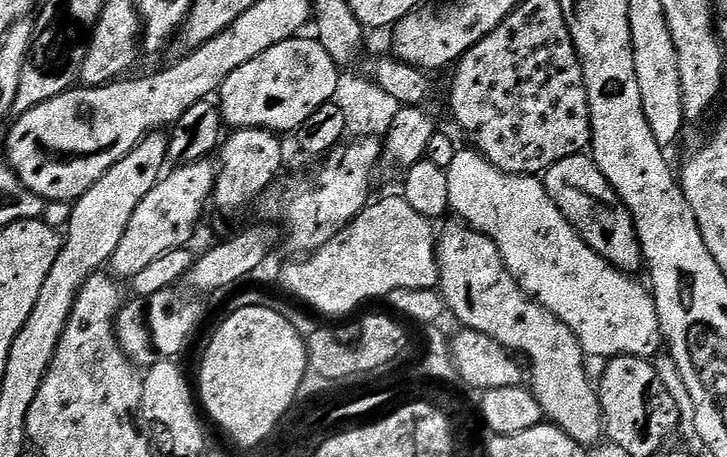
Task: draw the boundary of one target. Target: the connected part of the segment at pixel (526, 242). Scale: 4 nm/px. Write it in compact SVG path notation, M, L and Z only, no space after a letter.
M457 151L454 162L446 169L449 178L449 209L454 213L457 212L459 219L467 223L469 228L475 232L481 232L483 236L488 236L498 246L498 250L502 254L504 264L510 270L510 274L520 283L520 287L528 293L532 299L538 301L543 308L550 310L550 314L554 314L562 322L566 322L566 326L570 326L570 330L578 338L578 342L582 346L585 357L604 356L603 358L611 358L614 356L643 356L645 358L655 357L655 352L659 350L660 344L662 348L662 333L660 330L660 319L658 318L658 310L656 309L656 300L652 296L651 291L647 287L644 288L629 273L620 271L610 262L606 262L594 250L590 250L590 246L586 246L586 242L574 230L574 226L570 226L570 222L566 222L566 218L562 214L562 210L558 210L558 206L554 206L554 202L550 202L550 194L546 194L543 179L534 176L515 176L509 172L496 168L489 160L485 160L479 151L472 152Z

